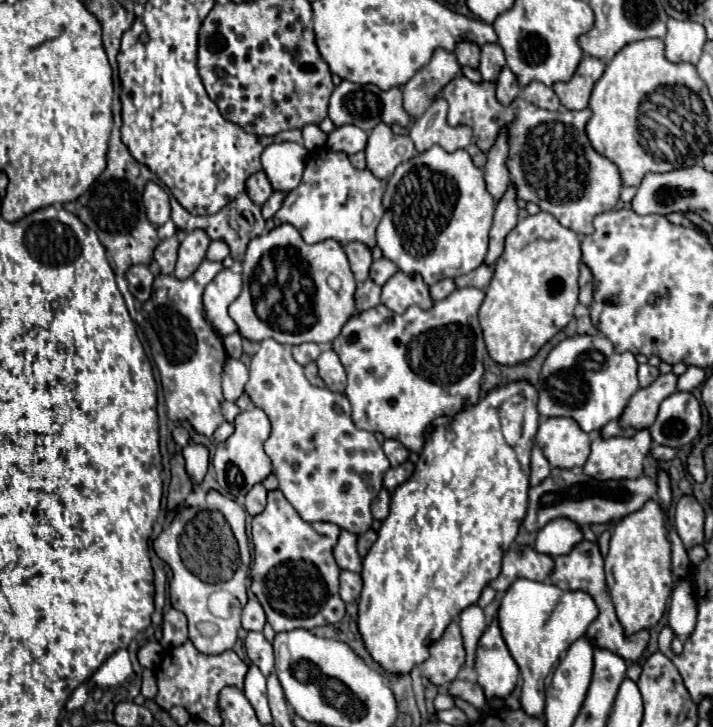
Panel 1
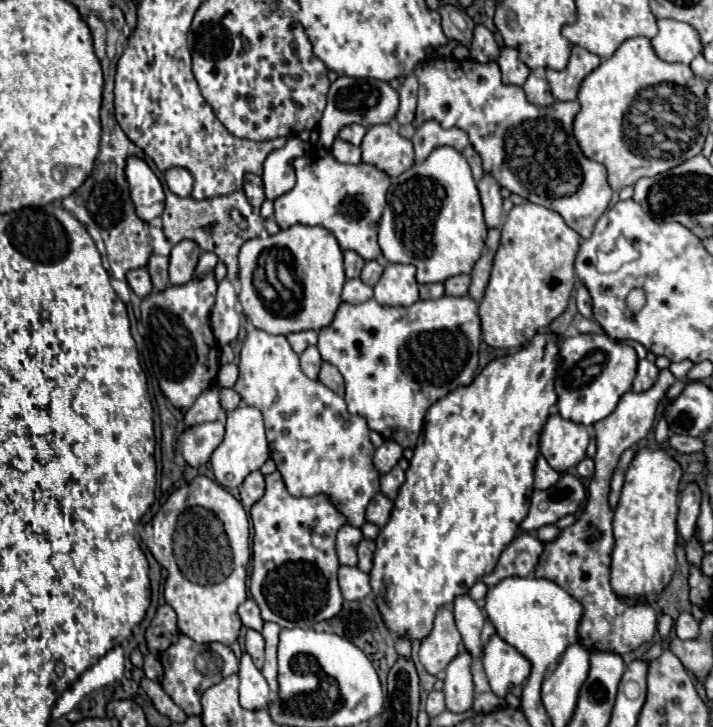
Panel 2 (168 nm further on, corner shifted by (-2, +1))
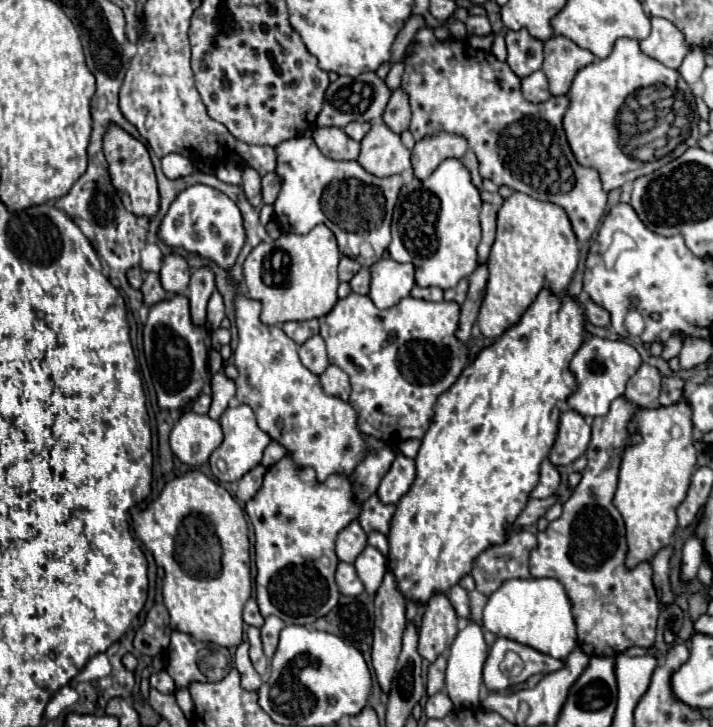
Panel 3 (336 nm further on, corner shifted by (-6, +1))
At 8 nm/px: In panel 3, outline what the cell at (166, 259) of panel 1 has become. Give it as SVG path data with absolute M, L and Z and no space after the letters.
M150 272L140 288L142 296L144 296L144 306L150 306L150 304L158 304L158 300L164 300L166 298L166 292L160 284L160 276Z

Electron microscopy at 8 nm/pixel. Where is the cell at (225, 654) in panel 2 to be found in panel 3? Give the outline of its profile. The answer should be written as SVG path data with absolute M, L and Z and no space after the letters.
M172 632L168 646L168 674L174 678L176 688L186 688L190 682L208 682L198 668L196 640L184 632Z

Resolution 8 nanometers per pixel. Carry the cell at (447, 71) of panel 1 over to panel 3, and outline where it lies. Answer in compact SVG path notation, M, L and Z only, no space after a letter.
M402 88L392 92L382 120L396 134L402 134L408 128L408 124L410 124L410 106L408 106L408 96L402 92Z

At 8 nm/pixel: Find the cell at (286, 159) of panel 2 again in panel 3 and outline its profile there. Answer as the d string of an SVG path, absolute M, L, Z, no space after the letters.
M270 172L262 178L262 204L274 204L276 198L278 198L278 192L280 192L280 176Z

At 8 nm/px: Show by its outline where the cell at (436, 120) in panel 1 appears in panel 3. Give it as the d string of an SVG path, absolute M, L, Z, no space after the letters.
M440 132L438 136L430 136L416 142L416 146L412 148L414 176L424 180L434 172L434 168L438 168L442 160L446 158L460 160L466 150L468 150L468 142L462 136L448 134L448 132Z

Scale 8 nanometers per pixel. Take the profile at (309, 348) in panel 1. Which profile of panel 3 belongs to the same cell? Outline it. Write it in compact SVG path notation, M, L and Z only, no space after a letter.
M318 320L286 322L286 324L282 324L282 330L284 330L296 344L304 344L310 336L318 334Z

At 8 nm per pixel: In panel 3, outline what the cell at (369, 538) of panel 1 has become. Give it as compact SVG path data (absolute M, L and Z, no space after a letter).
M366 546L356 558L354 568L358 572L358 578L364 584L364 590L368 594L376 594L386 574L386 558L374 546Z

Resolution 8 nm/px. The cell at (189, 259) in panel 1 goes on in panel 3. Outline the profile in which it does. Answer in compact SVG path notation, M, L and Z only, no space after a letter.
M168 254L162 262L160 282L162 288L170 294L186 294L190 282L190 268L186 260L178 254Z

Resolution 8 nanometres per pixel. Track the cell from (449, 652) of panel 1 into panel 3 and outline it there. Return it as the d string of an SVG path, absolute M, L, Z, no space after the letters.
M434 594L428 600L422 616L418 652L428 662L434 662L436 656L444 654L444 650L452 644L456 634L456 610L452 608L446 594Z

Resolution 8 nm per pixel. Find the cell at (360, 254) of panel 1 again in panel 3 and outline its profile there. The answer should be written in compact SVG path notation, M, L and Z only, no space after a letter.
M348 256L340 258L340 266L338 266L338 278L340 282L350 282L350 278L360 270L360 264Z

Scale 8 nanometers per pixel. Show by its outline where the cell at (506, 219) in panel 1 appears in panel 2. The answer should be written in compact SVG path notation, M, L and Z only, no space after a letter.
M492 228L488 232L488 238L486 238L486 246L482 250L482 256L480 260L476 262L474 270L470 272L472 276L472 286L470 286L470 296L480 302L482 296L484 296L484 290L486 290L486 284L488 284L488 278L490 278L490 270L492 270L492 262L494 262L494 252L498 252L498 236L500 236L500 228Z

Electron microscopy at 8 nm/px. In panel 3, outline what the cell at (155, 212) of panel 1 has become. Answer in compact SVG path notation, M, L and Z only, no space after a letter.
M110 124L106 130L106 140L104 140L104 156L108 162L108 172L114 188L118 190L118 196L126 210L134 212L136 216L154 216L158 212L160 196L158 196L158 184L156 184L156 174L150 162L150 154L146 146L132 138L126 130L118 128L118 124Z

